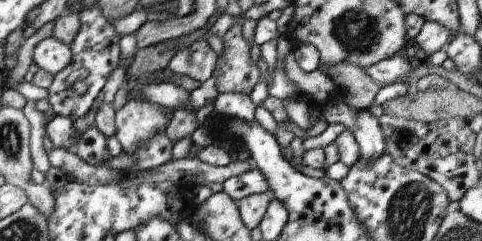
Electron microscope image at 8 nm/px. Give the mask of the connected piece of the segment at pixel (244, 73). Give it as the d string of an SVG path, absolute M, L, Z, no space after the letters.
M236 22L230 26L230 29L221 38L224 43L224 50L217 55L217 65L215 68L216 88L220 93L240 93L249 95L260 80L260 71L258 65L252 61L250 50L255 41L248 41L242 35L242 25Z

